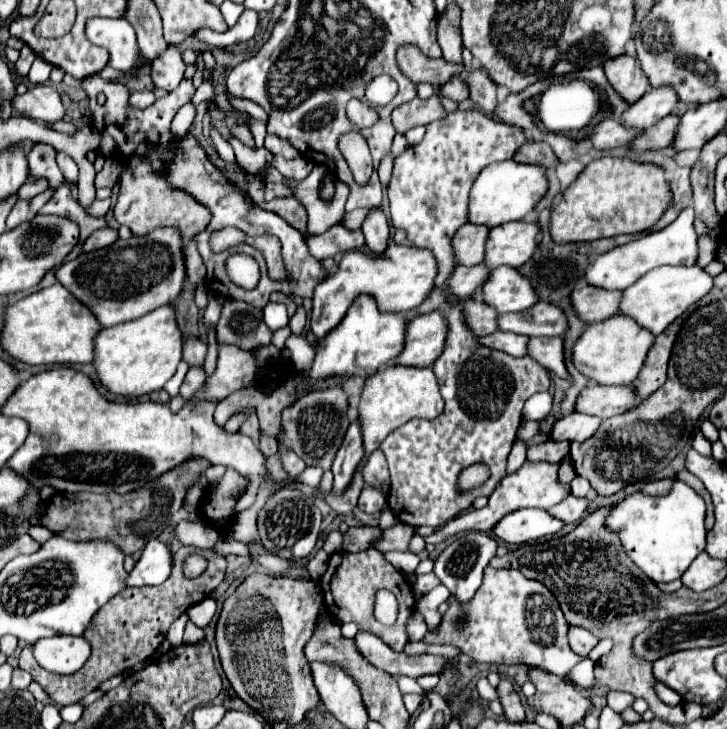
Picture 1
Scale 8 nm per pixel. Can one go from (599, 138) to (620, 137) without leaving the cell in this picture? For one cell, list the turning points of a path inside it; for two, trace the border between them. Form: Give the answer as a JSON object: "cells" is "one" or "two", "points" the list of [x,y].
{"cells":"one","points":[[610,137]]}

